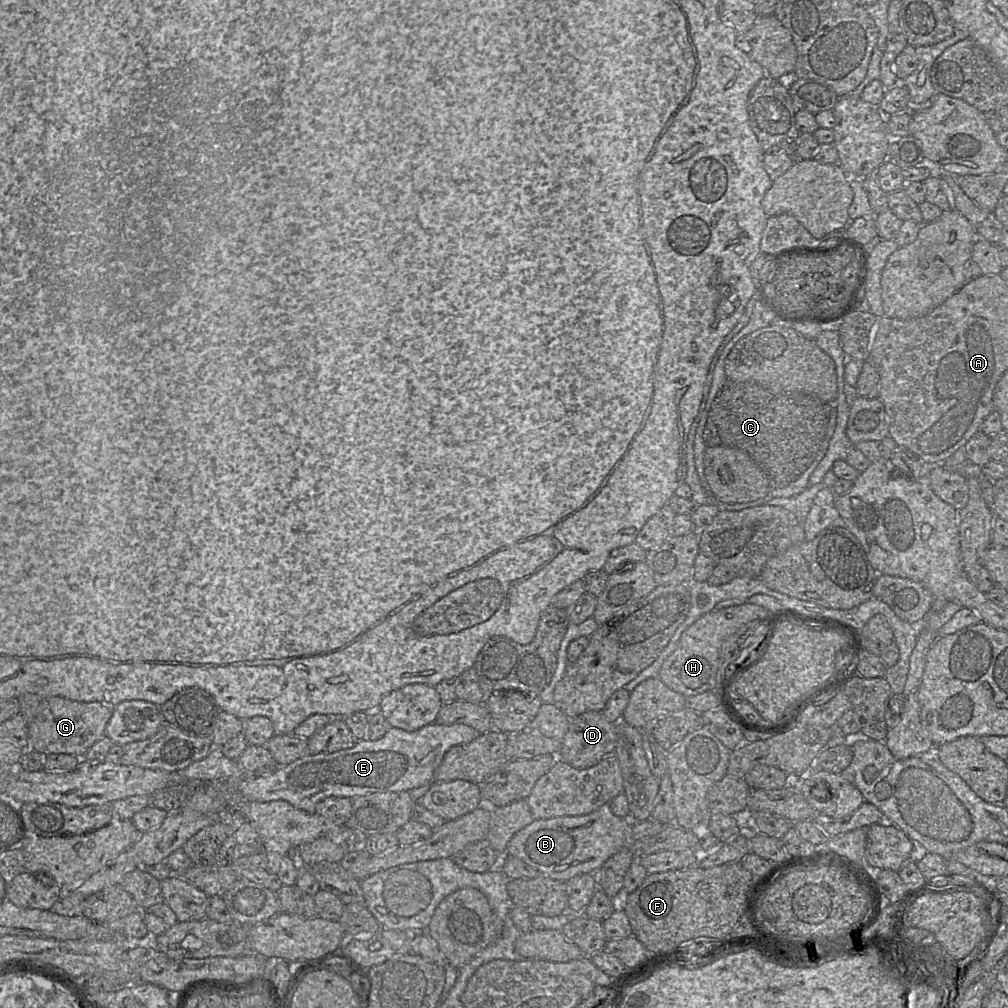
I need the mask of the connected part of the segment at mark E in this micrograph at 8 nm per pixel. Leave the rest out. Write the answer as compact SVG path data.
M434 722L416 731L390 727L387 733L378 740L358 740L351 748L336 752L307 754L270 772L245 774L238 782L236 791L244 801L286 800L294 807L310 813L315 812L316 805L320 801L331 796L354 798L373 792L410 791L433 781L435 770L451 747L469 743L479 735L479 732L465 724L440 725Z

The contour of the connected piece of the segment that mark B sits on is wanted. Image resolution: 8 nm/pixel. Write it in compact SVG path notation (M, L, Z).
M606 803L582 816L535 819L511 838L506 853L529 864L540 875L568 881L577 875L599 870L611 856L631 845L632 820L617 817L612 813L610 803Z

